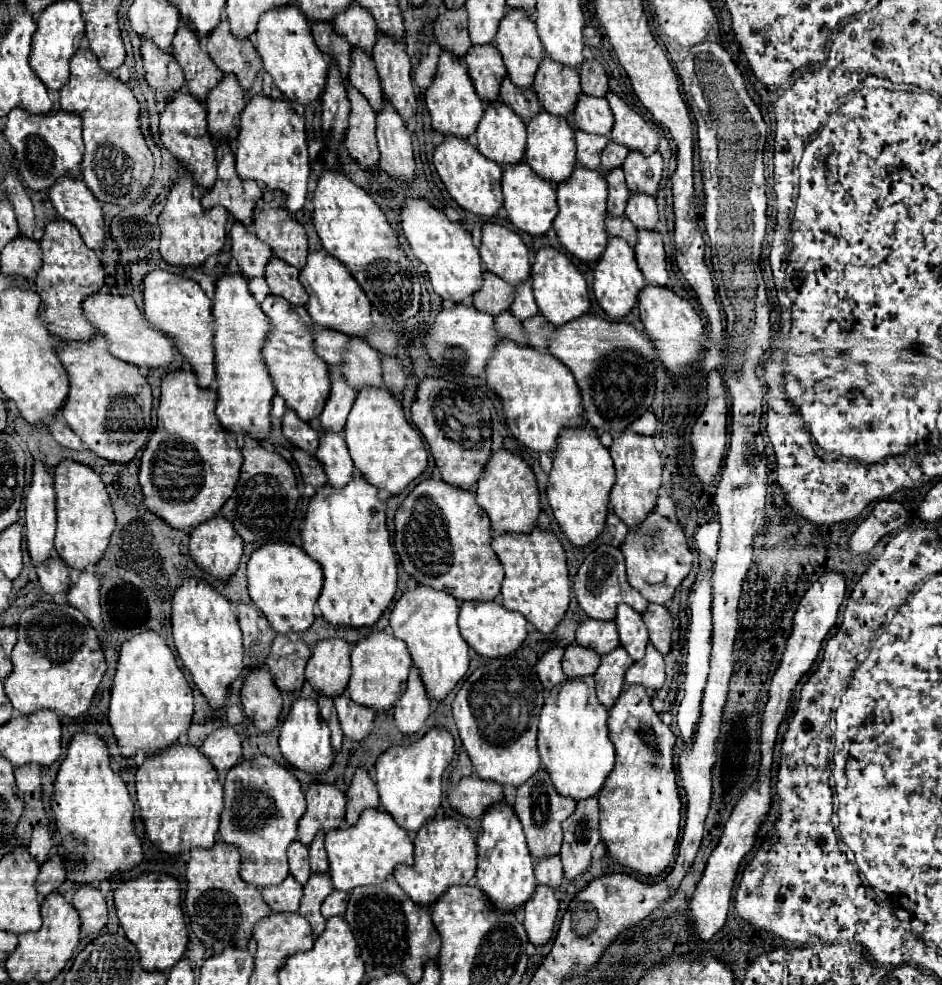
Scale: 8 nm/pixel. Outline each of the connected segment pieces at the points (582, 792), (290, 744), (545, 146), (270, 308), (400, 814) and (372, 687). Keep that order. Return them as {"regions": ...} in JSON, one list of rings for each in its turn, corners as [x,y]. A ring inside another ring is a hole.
{"regions":[[[[594,677],[568,679],[558,693],[548,693],[538,723],[538,753],[560,795],[586,799],[598,795],[614,767],[614,745],[608,735],[608,709],[598,701]]],[[[312,697],[294,699],[290,713],[286,715],[282,729],[280,729],[280,751],[290,765],[306,773],[324,773],[330,767],[332,753],[334,753],[330,745],[330,729],[328,729],[328,723],[320,715],[316,699]]],[[[540,111],[526,125],[528,143],[526,143],[526,163],[544,179],[560,183],[560,179],[568,179],[576,165],[576,143],[574,129],[566,119],[556,119],[556,115],[548,115],[548,111]]],[[[268,295],[262,301],[262,311],[272,321],[272,333],[262,347],[262,357],[264,357],[264,363],[268,365],[276,393],[286,401],[288,407],[292,407],[300,415],[300,419],[312,421],[320,417],[320,411],[324,409],[324,403],[330,393],[328,365],[312,349],[314,347],[312,327],[308,327],[300,319],[300,315],[294,311],[294,307],[286,299],[280,299],[274,295]]],[[[430,729],[424,737],[408,745],[386,749],[376,761],[376,787],[380,805],[406,831],[418,831],[436,815],[442,799],[442,773],[454,757],[454,737],[444,729]]],[[[372,631],[366,637],[358,639],[352,647],[352,675],[348,681],[348,695],[352,701],[368,705],[376,711],[388,711],[394,707],[396,699],[406,689],[408,671],[412,665],[412,657],[408,655],[408,647],[400,643],[400,639],[392,637],[388,631]]]]}

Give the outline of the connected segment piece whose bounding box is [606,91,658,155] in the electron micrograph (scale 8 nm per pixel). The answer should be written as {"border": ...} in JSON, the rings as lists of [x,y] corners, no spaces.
{"border":[[[608,91],[606,101],[610,103],[610,109],[614,113],[614,127],[610,139],[626,145],[632,151],[652,155],[658,149],[656,131],[636,111],[632,111],[616,93]]]}

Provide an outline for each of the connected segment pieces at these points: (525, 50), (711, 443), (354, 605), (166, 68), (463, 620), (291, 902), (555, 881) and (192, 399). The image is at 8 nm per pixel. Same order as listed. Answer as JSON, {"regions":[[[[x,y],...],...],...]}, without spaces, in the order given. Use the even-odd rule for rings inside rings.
{"regions":[[[[508,9],[504,19],[500,21],[494,45],[502,53],[502,59],[504,59],[504,65],[508,69],[508,77],[512,79],[512,83],[518,87],[530,87],[534,81],[534,73],[540,61],[544,59],[544,47],[540,43],[540,37],[536,35],[534,19],[524,9]]],[[[712,373],[708,377],[708,387],[706,387],[706,407],[704,411],[698,415],[694,427],[692,427],[692,435],[690,435],[690,443],[692,443],[692,469],[696,473],[696,477],[704,483],[710,485],[722,465],[722,455],[726,453],[726,419],[728,419],[728,405],[726,405],[726,389],[724,383],[720,379],[718,373]]],[[[358,473],[342,489],[328,483],[318,487],[308,503],[300,537],[304,551],[324,569],[324,587],[318,597],[322,617],[332,625],[374,625],[394,599],[398,571],[378,489]]],[[[142,39],[142,57],[144,57],[146,81],[156,91],[156,101],[168,101],[172,91],[178,91],[184,87],[184,75],[180,71],[180,65],[176,63],[176,59],[172,59],[172,51],[160,51],[152,43],[152,39]]],[[[462,601],[458,625],[464,641],[476,649],[482,657],[500,657],[516,651],[522,641],[526,639],[526,619],[516,613],[508,611],[498,601]]],[[[288,875],[284,883],[276,887],[262,887],[262,899],[272,907],[272,911],[298,911],[302,899],[302,885]]],[[[554,855],[554,857],[548,857],[548,859],[542,859],[540,863],[536,863],[534,867],[534,873],[536,873],[536,881],[542,883],[542,885],[548,885],[552,889],[556,889],[562,881],[562,863],[560,863],[560,857]]],[[[176,369],[162,377],[162,393],[158,405],[158,425],[152,431],[152,437],[140,459],[140,487],[144,493],[146,507],[166,519],[174,529],[192,531],[202,521],[208,521],[218,515],[220,507],[226,503],[228,495],[232,495],[238,473],[242,465],[242,451],[238,447],[238,439],[234,433],[222,427],[216,413],[216,391],[212,387],[198,387],[198,377],[194,371]]]]}

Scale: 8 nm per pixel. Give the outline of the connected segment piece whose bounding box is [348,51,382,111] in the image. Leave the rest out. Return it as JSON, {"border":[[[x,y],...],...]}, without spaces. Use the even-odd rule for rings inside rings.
{"border":[[[352,51],[352,71],[350,85],[354,85],[374,107],[374,111],[380,111],[382,105],[382,87],[380,79],[376,75],[374,59],[368,59],[368,55],[360,55],[360,51]]]}

